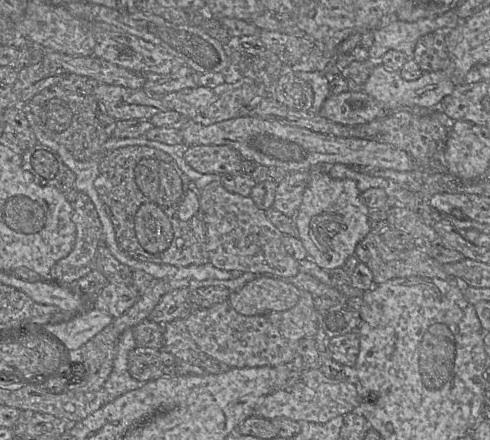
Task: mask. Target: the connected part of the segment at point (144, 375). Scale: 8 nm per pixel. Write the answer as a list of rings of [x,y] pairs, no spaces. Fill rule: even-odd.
[[[136,347],[128,355],[128,371],[139,382],[174,376],[177,360],[164,349]]]

